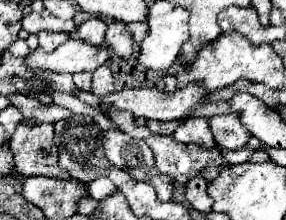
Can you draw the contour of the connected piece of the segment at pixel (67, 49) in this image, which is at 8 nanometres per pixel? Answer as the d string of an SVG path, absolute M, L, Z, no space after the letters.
M68 38L54 52L44 54L40 48L28 54L28 66L34 70L52 72L94 72L98 66L110 62L110 52L106 46L92 46L82 40Z

